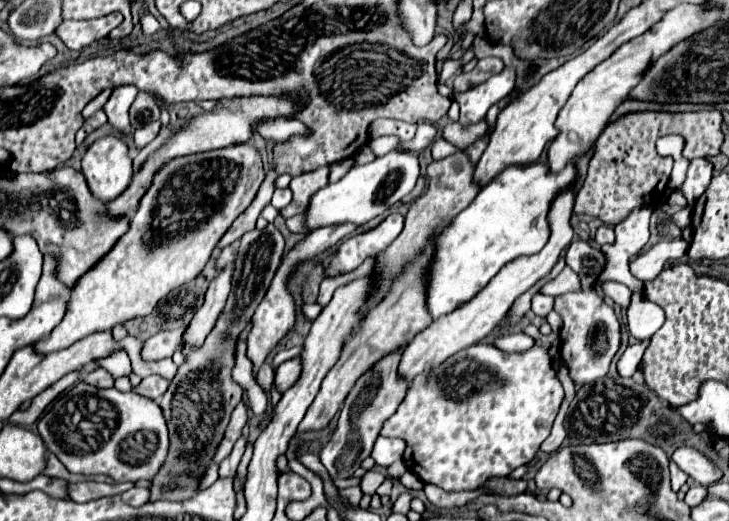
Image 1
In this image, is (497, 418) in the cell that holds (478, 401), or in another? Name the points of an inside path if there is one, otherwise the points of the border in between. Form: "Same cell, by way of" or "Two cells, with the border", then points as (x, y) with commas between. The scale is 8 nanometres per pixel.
Same cell, by way of (491, 413)

